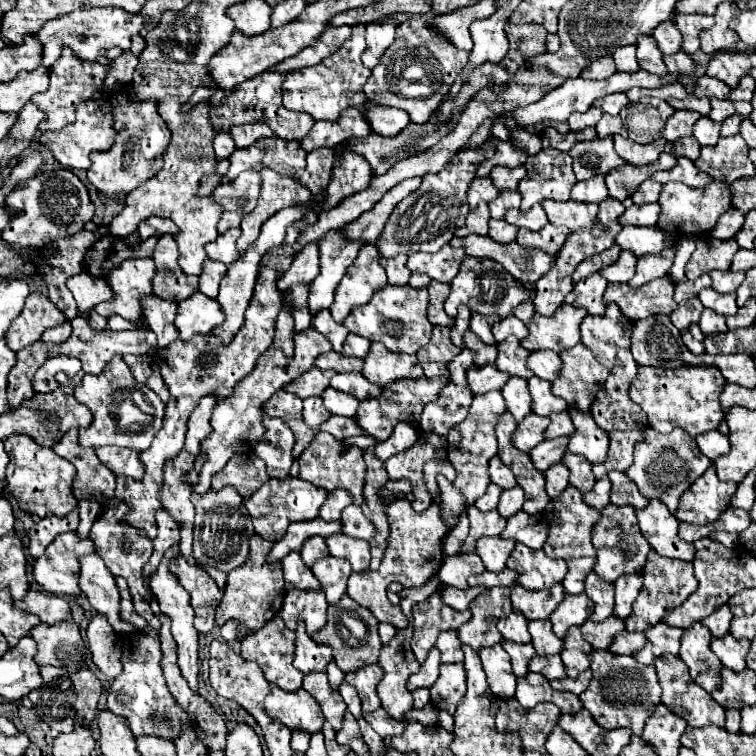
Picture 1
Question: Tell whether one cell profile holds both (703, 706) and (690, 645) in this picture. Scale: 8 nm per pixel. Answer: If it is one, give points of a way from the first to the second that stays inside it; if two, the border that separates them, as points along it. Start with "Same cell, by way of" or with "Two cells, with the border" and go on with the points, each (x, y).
Two cells, with the border (679, 654), (685, 665), (689, 668), (691, 679), (711, 694)

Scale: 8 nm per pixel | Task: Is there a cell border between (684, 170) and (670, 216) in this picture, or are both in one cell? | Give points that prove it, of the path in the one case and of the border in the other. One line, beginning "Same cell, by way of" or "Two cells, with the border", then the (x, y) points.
Two cells, with the border (669, 181), (681, 182), (685, 183), (685, 185), (688, 185), (689, 187), (701, 188), (710, 185), (714, 180)

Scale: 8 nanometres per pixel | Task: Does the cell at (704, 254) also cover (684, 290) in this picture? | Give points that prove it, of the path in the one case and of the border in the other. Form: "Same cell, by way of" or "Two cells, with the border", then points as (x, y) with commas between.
Two cells, with the border (686, 278), (688, 280), (695, 281), (695, 279), (698, 279), (699, 277), (701, 277), (701, 275), (709, 274)

